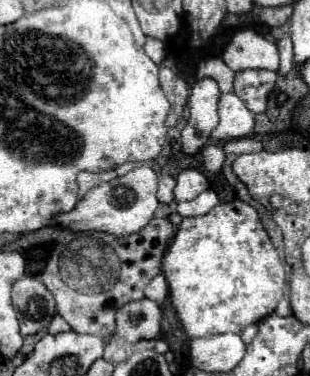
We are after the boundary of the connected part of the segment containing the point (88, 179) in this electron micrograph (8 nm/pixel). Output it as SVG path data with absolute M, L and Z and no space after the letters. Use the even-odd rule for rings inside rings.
M79 173L77 177L77 183L79 183L79 197L83 197L89 189L97 187L99 183L103 183L103 175L101 173Z

